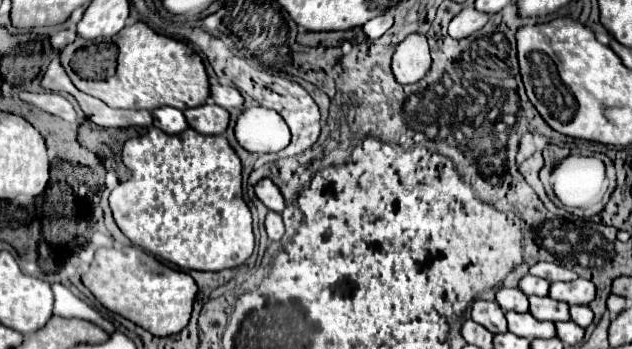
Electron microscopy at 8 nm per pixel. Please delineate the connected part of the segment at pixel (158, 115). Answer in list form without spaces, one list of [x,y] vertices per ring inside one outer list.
[[[159,107],[153,111],[153,125],[159,127],[167,135],[179,135],[187,129],[187,121],[183,111],[175,107]]]

